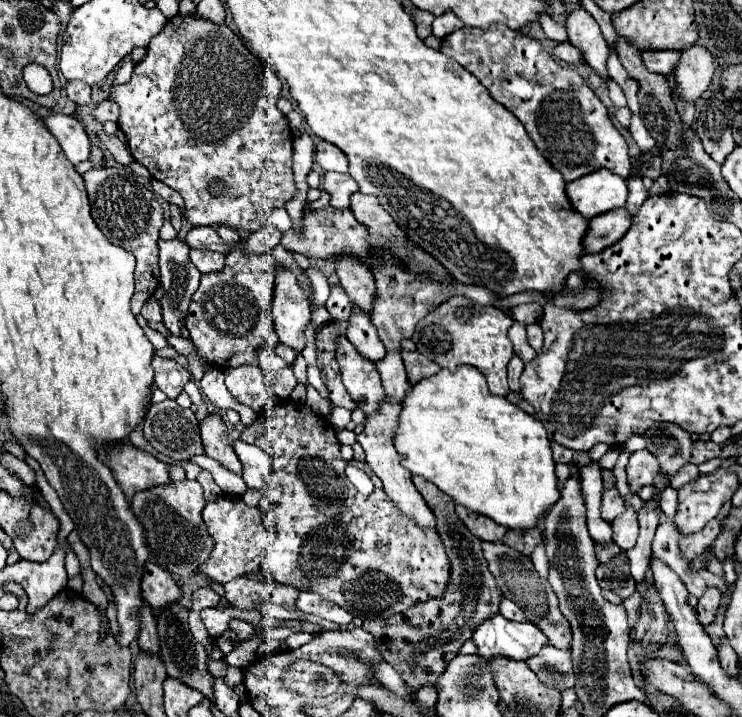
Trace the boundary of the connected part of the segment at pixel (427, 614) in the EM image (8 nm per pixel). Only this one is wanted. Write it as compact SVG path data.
M413 476L413 484L437 518L437 534L441 536L451 562L449 584L437 600L415 604L413 608L407 608L405 612L387 620L363 622L363 628L369 630L377 640L377 650L381 652L383 660L389 662L401 674L403 682L417 692L427 684L437 688L441 672L445 672L447 664L459 654L459 648L473 636L473 628L477 628L481 620L489 620L489 616L499 614L503 594L487 568L487 560L481 552L481 540L473 536L459 520L455 502L433 482L421 476Z

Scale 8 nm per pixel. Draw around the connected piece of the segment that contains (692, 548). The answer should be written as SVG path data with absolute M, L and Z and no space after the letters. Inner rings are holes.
M711 520L703 530L691 534L691 536L681 536L679 538L679 548L685 554L687 560L697 558L699 554L703 554L707 550L707 546L713 544L713 540L719 536L721 532L721 522L719 520Z

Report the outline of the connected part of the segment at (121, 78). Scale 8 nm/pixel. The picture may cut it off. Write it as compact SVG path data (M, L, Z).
M125 62L117 73L115 74L115 80L113 81L113 85L120 85L127 83L129 81L129 76L131 76L131 72L133 72L133 62Z

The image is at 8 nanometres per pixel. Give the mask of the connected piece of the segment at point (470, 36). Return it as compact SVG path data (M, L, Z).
M493 24L489 30L481 28L459 28L447 36L439 48L445 56L457 60L465 70L469 70L491 94L491 98L503 104L527 130L537 150L563 174L565 182L577 180L599 168L607 168L623 178L631 172L631 162L627 156L627 142L613 126L607 108L587 86L585 78L573 66L561 66L553 56L549 56L541 44L519 30L505 28L505 24Z

